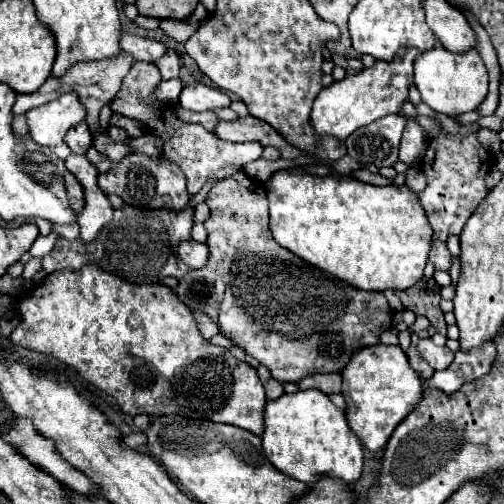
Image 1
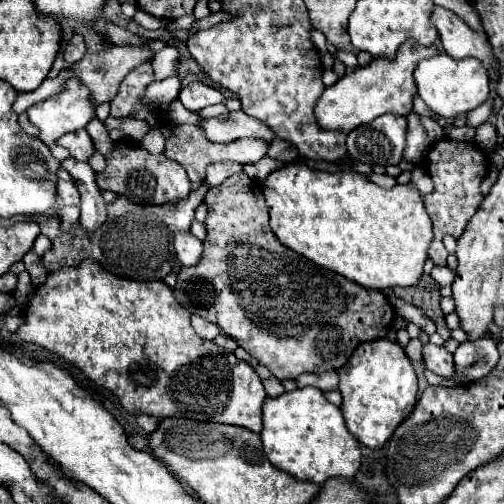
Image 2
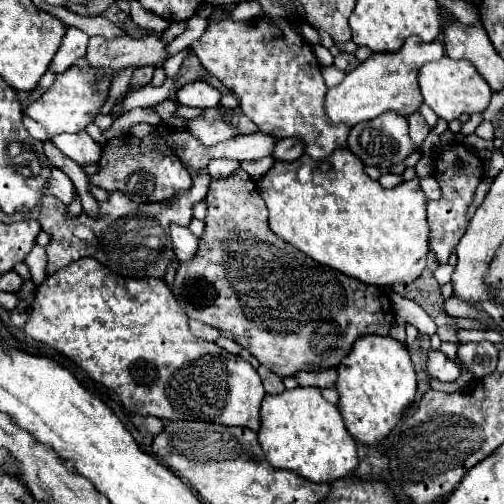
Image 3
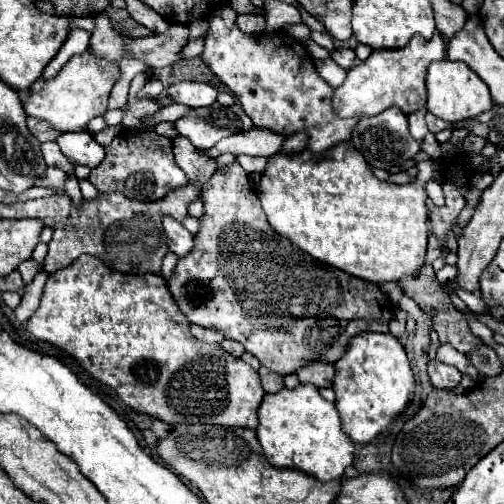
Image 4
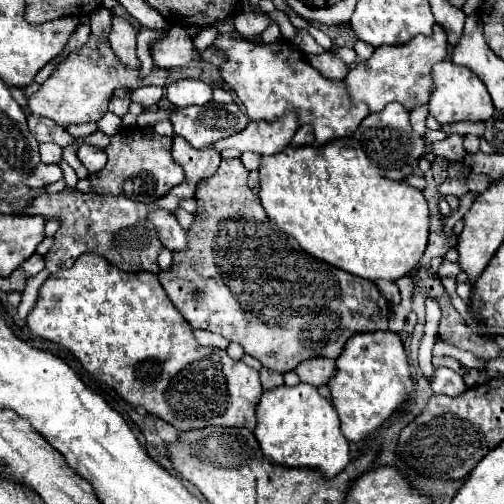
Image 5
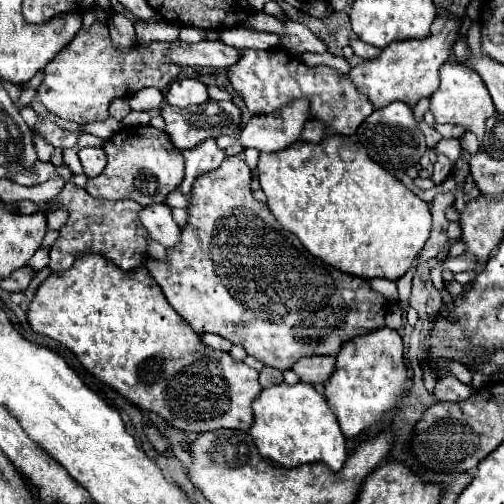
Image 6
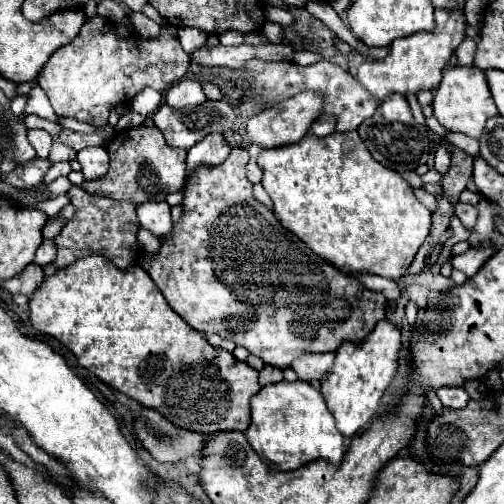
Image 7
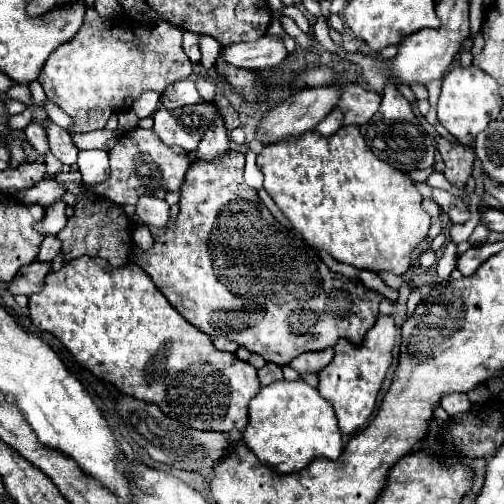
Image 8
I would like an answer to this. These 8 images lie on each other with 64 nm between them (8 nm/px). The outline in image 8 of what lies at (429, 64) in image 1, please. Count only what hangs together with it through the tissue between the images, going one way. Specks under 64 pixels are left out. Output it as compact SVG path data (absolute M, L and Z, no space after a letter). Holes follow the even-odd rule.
M452 68L444 80L442 80L442 92L438 100L438 120L440 124L460 142L460 144L472 144L492 120L498 118L502 108L502 96L496 80L492 80L488 74L480 72L480 68Z

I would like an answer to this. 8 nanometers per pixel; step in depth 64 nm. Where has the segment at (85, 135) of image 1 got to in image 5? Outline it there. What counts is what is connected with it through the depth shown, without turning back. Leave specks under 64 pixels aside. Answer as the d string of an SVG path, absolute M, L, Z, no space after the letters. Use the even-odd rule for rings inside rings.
M82 144L78 148L78 158L80 158L80 162L86 166L86 170L90 174L100 172L104 168L104 164L106 164L106 154L100 148L88 146L88 144Z

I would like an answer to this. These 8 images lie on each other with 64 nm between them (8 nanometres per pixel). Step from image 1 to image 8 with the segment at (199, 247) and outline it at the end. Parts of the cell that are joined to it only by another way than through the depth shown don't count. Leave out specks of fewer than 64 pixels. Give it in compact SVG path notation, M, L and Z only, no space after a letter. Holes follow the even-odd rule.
M140 196L136 202L136 212L144 224L152 226L166 226L170 220L170 206L166 200L158 200L154 196Z

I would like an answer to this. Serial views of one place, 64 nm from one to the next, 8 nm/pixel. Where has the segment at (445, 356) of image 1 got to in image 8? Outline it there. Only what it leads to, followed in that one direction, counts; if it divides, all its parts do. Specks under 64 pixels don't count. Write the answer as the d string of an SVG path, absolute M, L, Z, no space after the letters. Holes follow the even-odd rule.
M448 394L442 398L442 408L448 412L448 416L464 414L470 410L470 400L466 394Z

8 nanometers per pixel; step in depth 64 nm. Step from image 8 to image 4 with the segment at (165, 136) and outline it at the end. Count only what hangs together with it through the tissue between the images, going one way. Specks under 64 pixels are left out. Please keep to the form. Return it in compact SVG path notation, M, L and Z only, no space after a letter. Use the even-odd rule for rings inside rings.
M214 102L206 108L192 108L186 116L174 122L180 136L186 136L196 148L208 150L218 140L252 128L252 120L244 114L240 104L222 106Z

